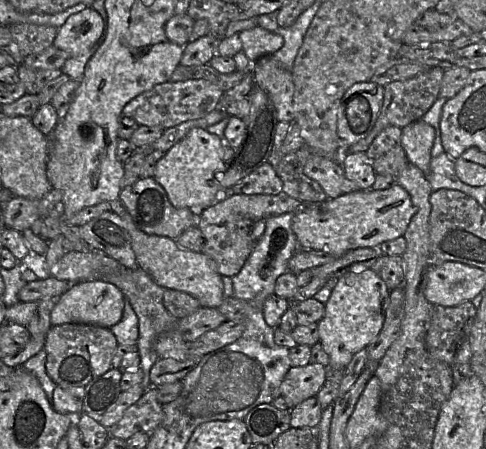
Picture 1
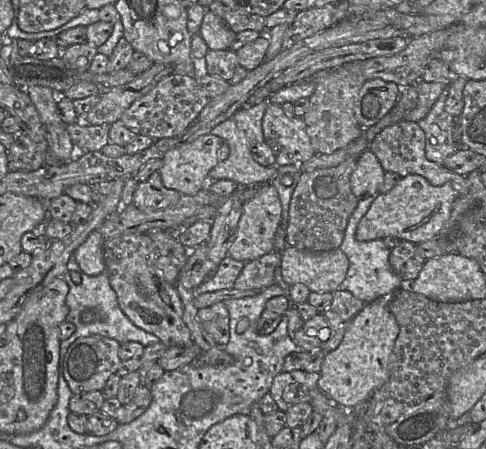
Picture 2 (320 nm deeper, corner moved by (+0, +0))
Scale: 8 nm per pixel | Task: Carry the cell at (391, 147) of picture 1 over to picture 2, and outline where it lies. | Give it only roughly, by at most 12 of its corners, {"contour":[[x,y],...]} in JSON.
{"contour":[[417,122],[382,130],[369,150],[384,171],[420,175],[433,186],[450,184],[458,195],[467,177],[425,156]]}

